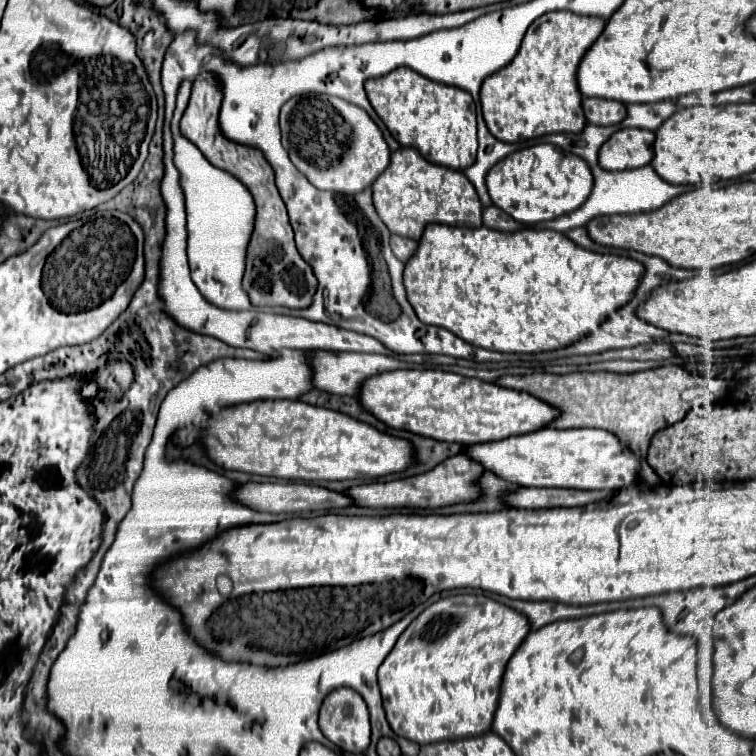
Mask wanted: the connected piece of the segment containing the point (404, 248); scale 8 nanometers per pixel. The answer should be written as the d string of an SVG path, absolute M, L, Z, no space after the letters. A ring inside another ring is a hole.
M391 236L391 248L393 248L393 254L395 254L401 262L407 262L407 260L417 252L417 242L411 240L411 238Z

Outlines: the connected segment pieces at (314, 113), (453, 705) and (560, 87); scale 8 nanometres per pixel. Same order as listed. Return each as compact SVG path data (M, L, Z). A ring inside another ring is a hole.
M335 96L291 98L281 108L281 132L291 162L319 190L359 194L385 172L391 160L389 146L369 114Z
M457 594L433 602L407 626L405 634L401 634L395 648L379 666L379 688L391 730L421 746L489 732L507 662L529 630L529 620L523 614L487 596Z
M547 12L537 18L513 62L485 78L481 86L481 110L489 132L501 142L525 142L555 132L579 134L587 120L577 86L577 68L603 30L605 20L597 16Z

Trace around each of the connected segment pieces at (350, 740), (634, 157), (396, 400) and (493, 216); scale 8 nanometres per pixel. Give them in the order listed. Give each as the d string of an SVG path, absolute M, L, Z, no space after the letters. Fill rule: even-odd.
M337 688L325 698L319 726L343 752L365 752L369 746L369 712L365 700L351 688Z
M641 128L615 132L599 150L599 164L605 170L629 170L647 166L653 160L655 134Z
M395 370L395 372L377 374L369 378L369 382L365 382L359 398L371 414L375 414L381 422L385 422L391 428L403 428L421 436L435 438L435 440L459 442L463 446L497 442L509 436L537 432L559 416L555 406L541 402L527 392L503 388L499 384L491 384L491 382L477 380L477 378L465 378L465 376L443 372L443 370Z
M489 206L489 208L483 210L483 224L487 228L501 230L501 232L517 232L517 230L523 230L523 224L515 222L513 218L509 218L509 214L505 214L503 210L499 210L497 206Z

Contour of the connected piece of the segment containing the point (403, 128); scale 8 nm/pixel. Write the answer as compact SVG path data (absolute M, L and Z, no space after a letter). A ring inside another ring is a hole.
M397 68L381 78L365 82L365 92L389 128L391 136L401 144L421 152L421 156L433 164L453 170L465 170L477 156L477 114L473 98L467 90L437 84L411 68Z

